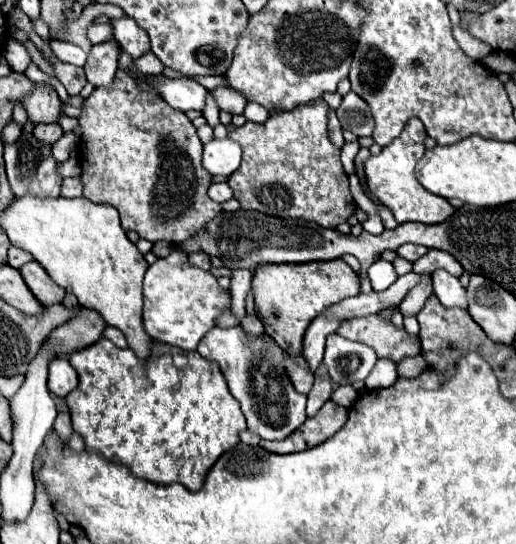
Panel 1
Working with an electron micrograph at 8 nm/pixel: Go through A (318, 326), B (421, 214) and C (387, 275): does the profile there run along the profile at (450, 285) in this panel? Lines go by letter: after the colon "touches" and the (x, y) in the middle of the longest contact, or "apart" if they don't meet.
A: apart
B: apart
C: apart

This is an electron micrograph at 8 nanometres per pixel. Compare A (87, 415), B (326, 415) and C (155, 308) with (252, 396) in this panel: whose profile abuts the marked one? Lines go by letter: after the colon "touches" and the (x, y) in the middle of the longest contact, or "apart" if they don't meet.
A: touches (226, 385)
B: touches (287, 435)
C: touches (202, 337)

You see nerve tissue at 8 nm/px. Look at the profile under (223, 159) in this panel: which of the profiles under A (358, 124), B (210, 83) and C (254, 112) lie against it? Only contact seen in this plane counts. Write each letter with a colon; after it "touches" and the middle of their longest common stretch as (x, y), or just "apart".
A: apart
B: apart
C: apart

